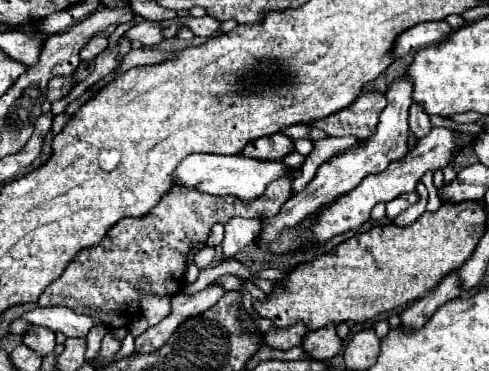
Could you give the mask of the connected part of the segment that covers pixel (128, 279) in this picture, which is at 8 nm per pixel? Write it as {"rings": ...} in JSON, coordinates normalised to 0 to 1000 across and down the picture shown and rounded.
{"rings":[[[560,485],[560,496],[544,501],[540,528],[528,528],[528,539],[515,539],[511,550],[487,550],[479,528],[429,528],[429,523],[409,523],[401,512],[380,512],[380,507],[352,507],[331,528],[331,539],[290,588],[249,588],[237,609],[229,609],[217,636],[209,642],[204,658],[168,674],[155,701],[131,728],[131,739],[106,760],[86,798],[78,803],[78,825],[135,825],[151,836],[155,846],[180,846],[192,857],[196,879],[217,879],[225,889],[233,884],[262,884],[278,857],[290,852],[286,836],[286,803],[290,792],[315,792],[315,798],[356,798],[372,782],[376,765],[356,765],[372,760],[376,733],[380,733],[380,690],[384,679],[417,658],[429,636],[429,620],[442,598],[462,604],[479,582],[495,588],[552,588],[564,582],[577,550],[601,523],[597,512],[597,485]]]}

